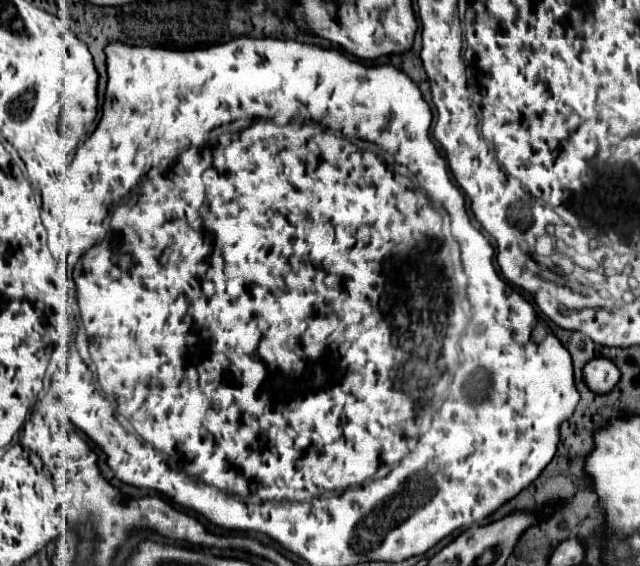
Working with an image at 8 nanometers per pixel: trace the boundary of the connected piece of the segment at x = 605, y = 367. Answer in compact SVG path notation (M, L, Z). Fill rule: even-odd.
M593 358L583 368L583 376L587 386L593 392L606 394L610 392L620 380L621 372L618 367L607 358Z

